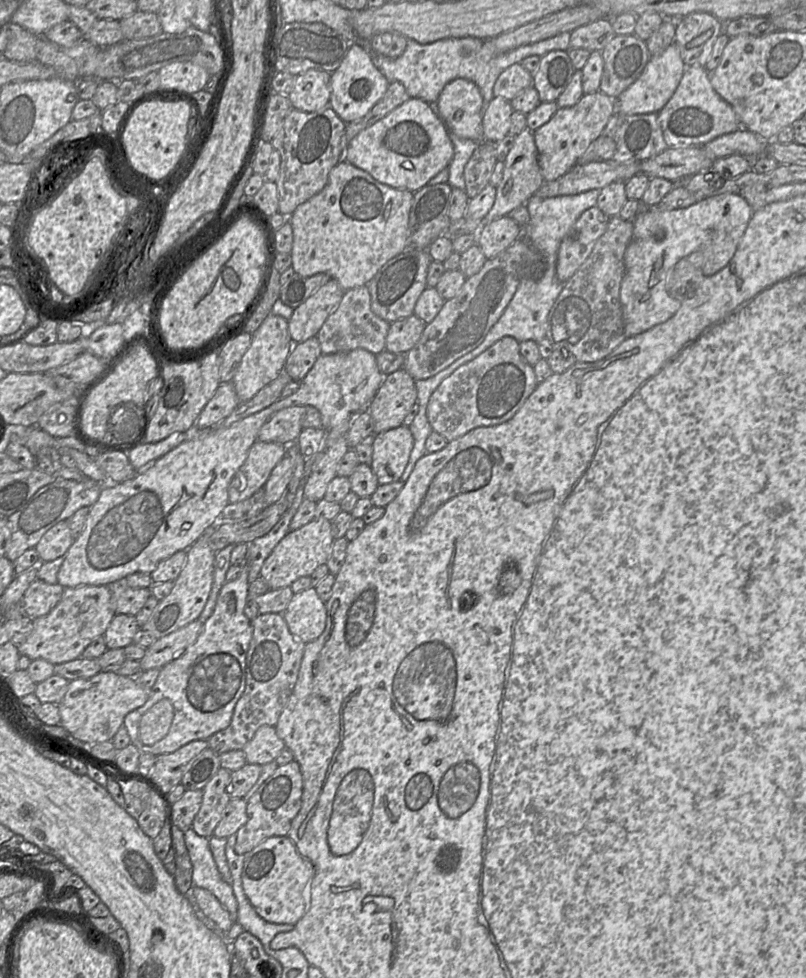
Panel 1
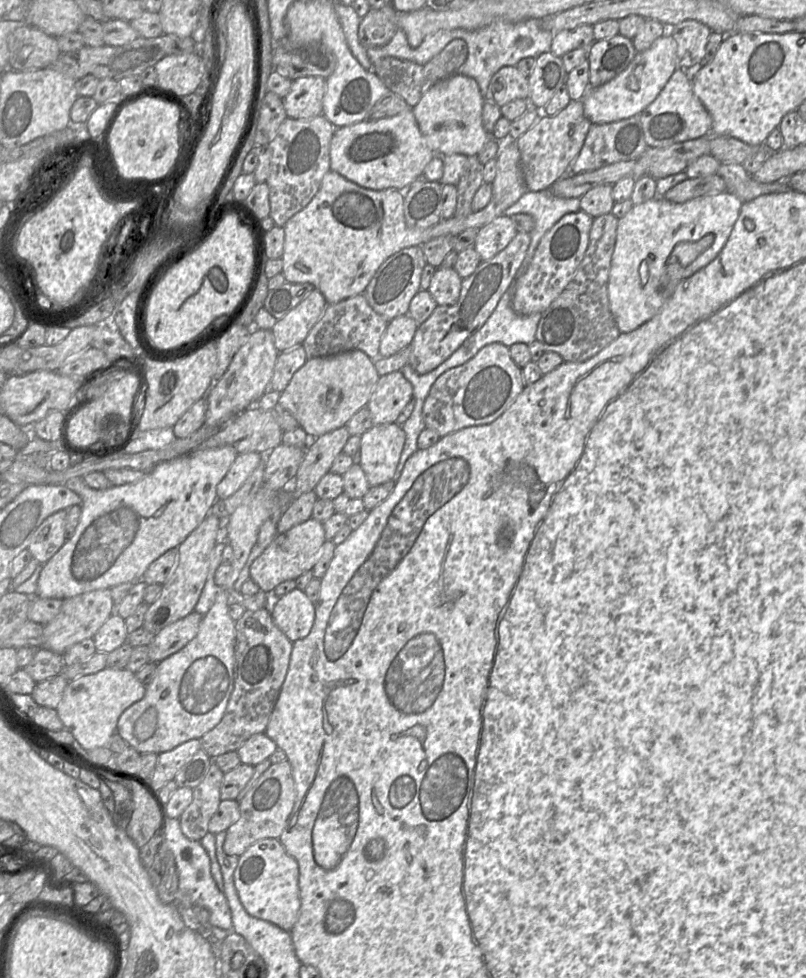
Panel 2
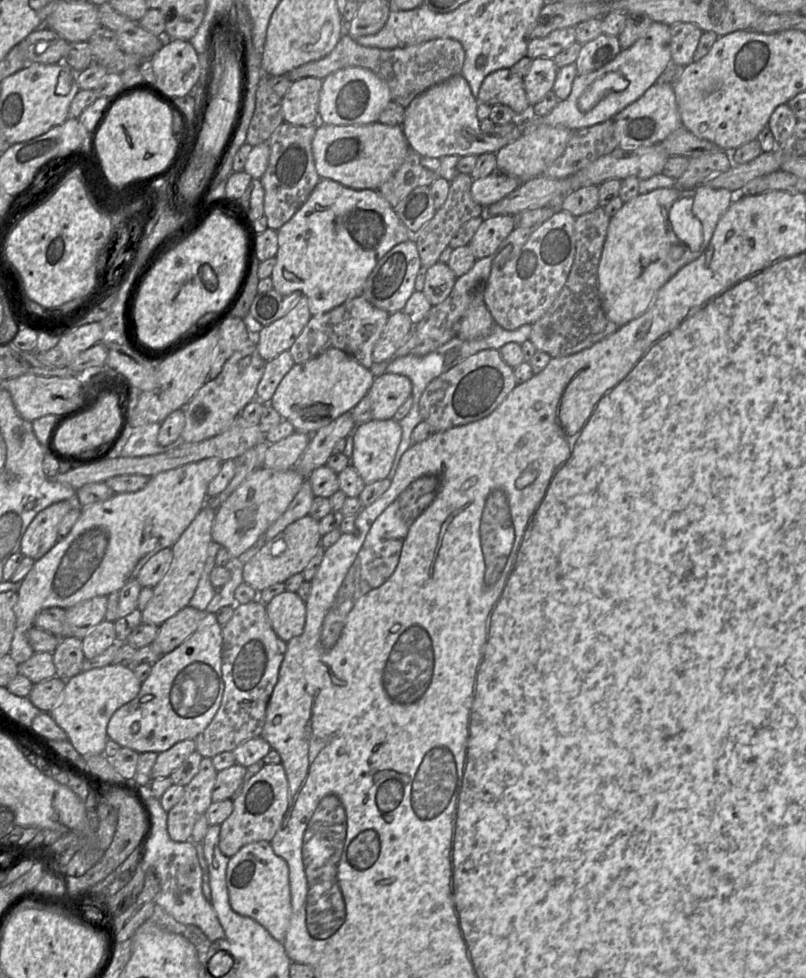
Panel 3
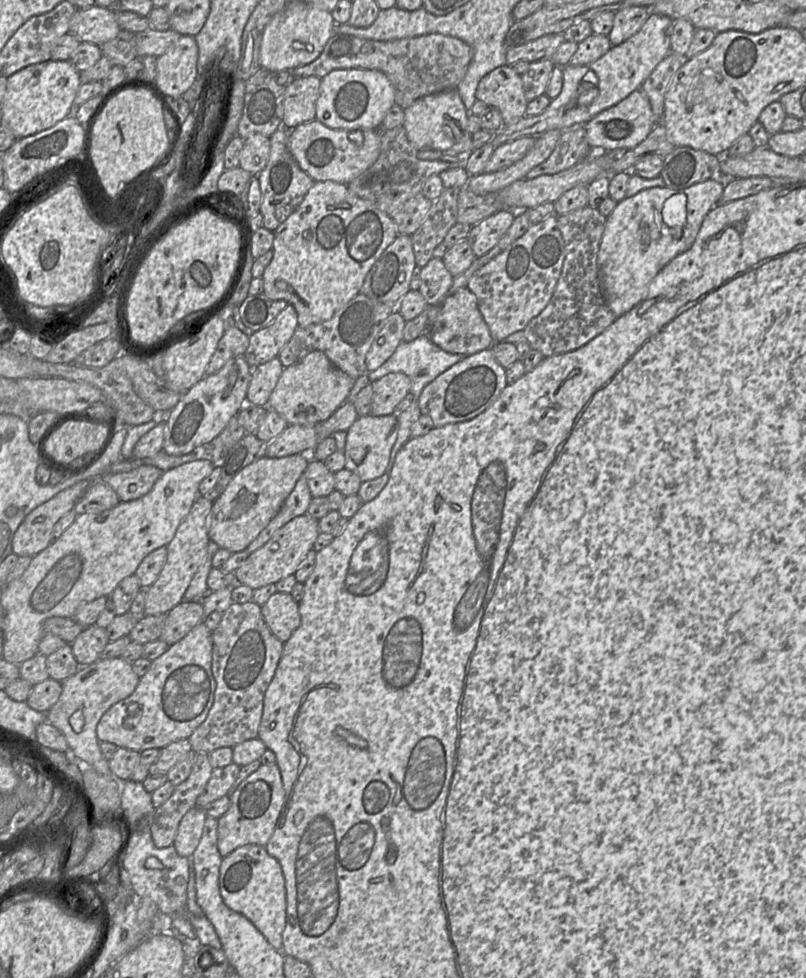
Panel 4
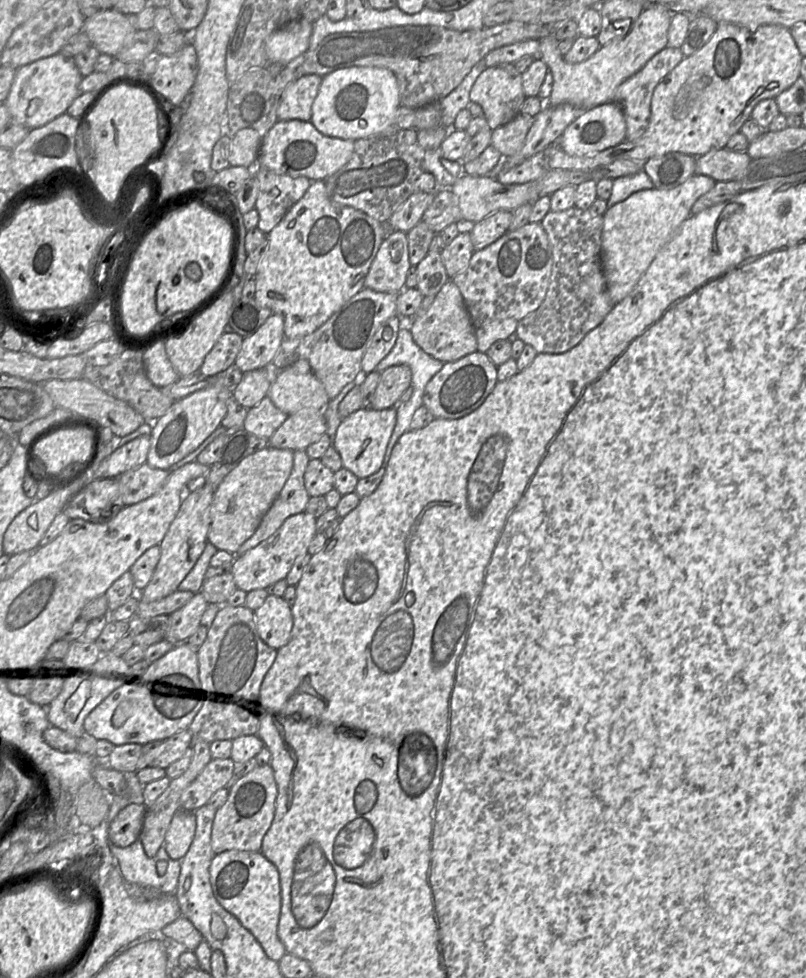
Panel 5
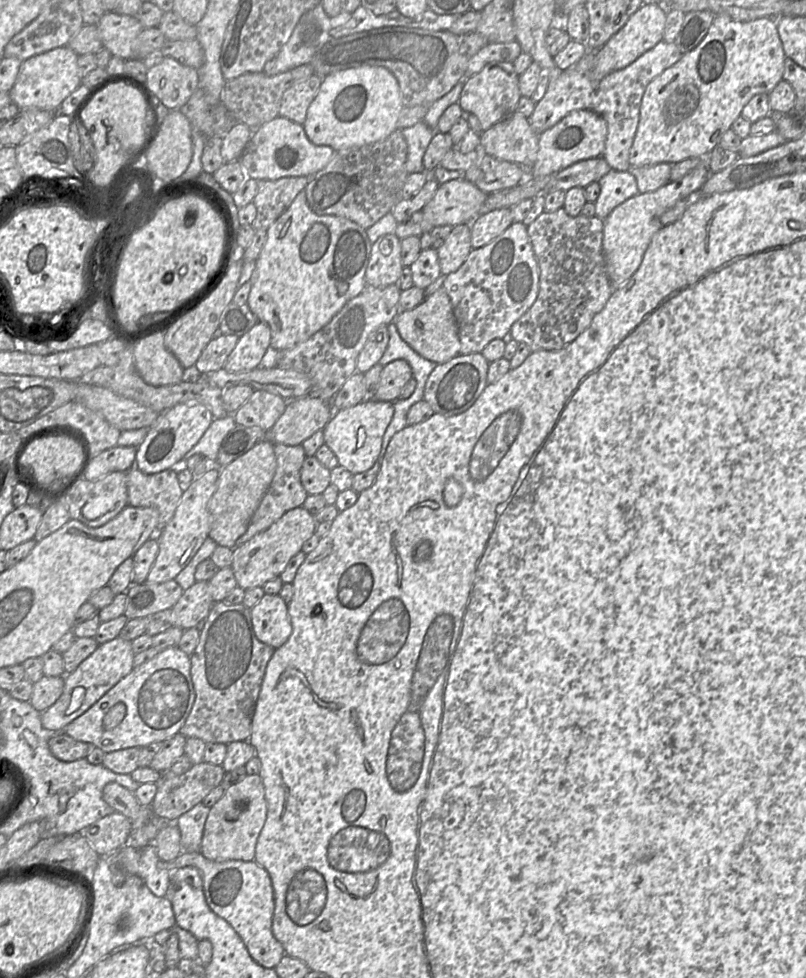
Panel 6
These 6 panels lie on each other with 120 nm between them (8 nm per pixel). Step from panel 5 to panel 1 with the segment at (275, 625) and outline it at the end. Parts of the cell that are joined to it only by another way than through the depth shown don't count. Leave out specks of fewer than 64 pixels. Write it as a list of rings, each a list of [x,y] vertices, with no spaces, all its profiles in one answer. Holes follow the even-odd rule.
[[[313,586],[294,594],[282,615],[290,632],[305,644],[317,639],[326,627],[325,603]]]

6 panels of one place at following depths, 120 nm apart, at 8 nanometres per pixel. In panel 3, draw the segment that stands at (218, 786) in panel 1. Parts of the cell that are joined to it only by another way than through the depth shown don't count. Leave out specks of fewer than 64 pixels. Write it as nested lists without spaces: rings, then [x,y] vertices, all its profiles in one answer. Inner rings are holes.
[[[203,757],[198,773],[184,787],[182,798],[167,812],[167,831],[173,841],[190,840],[195,822],[213,803],[211,796],[217,773],[211,758]]]

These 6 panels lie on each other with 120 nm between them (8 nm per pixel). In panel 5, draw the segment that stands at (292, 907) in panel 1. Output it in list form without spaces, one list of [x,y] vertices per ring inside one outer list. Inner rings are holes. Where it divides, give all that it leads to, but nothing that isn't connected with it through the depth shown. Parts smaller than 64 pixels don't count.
[[[229,850],[213,857],[209,873],[220,905],[253,934],[270,959],[279,962],[286,949],[278,936],[281,890],[276,867],[261,852]]]

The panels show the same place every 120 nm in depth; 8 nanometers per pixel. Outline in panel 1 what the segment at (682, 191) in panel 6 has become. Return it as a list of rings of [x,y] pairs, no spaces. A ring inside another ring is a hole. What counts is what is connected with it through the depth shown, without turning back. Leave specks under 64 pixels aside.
[[[725,193],[708,197],[692,204],[687,208],[679,210],[668,211],[658,210],[658,208],[641,209],[641,211],[632,220],[633,236],[624,254],[625,275],[620,287],[620,301],[623,310],[624,333],[626,337],[628,338],[641,334],[672,318],[680,309],[683,301],[686,300],[686,285],[688,282],[693,282],[696,290],[696,283],[699,282],[704,276],[716,274],[723,269],[734,256],[753,213],[754,211],[749,203],[740,194],[736,193]]]

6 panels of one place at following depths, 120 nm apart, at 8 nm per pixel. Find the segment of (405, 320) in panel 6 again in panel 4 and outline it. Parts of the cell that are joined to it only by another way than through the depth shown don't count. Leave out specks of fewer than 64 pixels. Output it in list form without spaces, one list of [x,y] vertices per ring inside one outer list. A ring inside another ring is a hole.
[[[460,288],[443,299],[440,303],[440,313],[425,334],[444,351],[463,356],[489,349],[494,344],[489,328],[479,311],[477,298],[468,288]]]

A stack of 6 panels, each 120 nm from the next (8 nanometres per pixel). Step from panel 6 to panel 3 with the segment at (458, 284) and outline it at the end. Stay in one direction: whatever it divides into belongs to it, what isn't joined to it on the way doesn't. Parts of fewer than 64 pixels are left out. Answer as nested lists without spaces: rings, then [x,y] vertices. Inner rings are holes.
[[[557,211],[552,217],[533,230],[521,250],[502,267],[492,269],[484,292],[484,303],[495,323],[505,330],[513,331],[525,324],[534,324],[552,306],[573,265],[575,257],[574,223],[576,217],[565,211]]]

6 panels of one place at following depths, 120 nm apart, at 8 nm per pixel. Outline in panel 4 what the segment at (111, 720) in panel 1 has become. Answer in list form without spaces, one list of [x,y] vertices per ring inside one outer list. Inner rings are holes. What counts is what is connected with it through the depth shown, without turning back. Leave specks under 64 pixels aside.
[[[121,657],[98,659],[87,666],[80,666],[78,671],[62,682],[62,693],[58,701],[49,709],[47,721],[62,732],[70,748],[70,755],[80,763],[87,763],[102,776],[113,776],[108,761],[103,757],[96,734],[97,725],[103,714],[115,703],[130,696],[136,689],[140,677],[134,672],[132,664]]]

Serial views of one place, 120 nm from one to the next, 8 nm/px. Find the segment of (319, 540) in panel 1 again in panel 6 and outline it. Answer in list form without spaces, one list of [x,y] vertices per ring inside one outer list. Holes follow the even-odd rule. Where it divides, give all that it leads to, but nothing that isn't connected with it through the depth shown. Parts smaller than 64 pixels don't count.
[[[301,506],[287,511],[269,528],[259,532],[242,545],[235,546],[231,569],[237,586],[244,590],[262,588],[267,581],[279,577],[290,559],[301,551],[303,543],[314,534],[314,530],[314,515]]]

